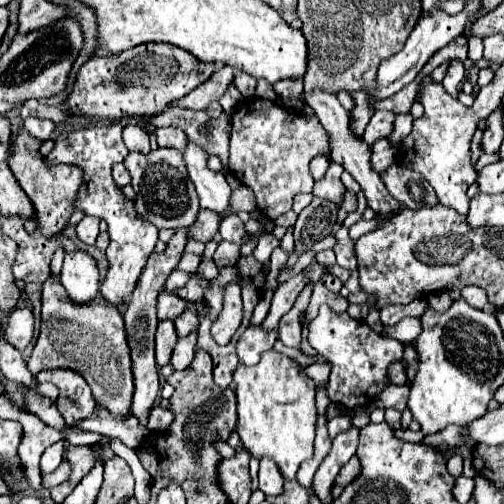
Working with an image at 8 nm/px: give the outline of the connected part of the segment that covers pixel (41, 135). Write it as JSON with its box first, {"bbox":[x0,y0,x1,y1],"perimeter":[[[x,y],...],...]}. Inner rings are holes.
{"bbox":[24,118,54,140],"perimeter":[[[26,118],[24,120],[24,130],[38,140],[48,140],[50,134],[54,132],[54,122],[44,120],[44,118]]]}

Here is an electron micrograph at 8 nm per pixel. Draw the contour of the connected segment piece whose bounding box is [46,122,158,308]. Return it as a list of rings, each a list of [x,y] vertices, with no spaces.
[[[120,122],[58,132],[58,136],[54,138],[54,148],[46,156],[48,166],[70,164],[70,166],[78,166],[84,172],[82,186],[74,200],[74,210],[80,210],[90,216],[98,216],[108,224],[108,232],[110,232],[110,246],[106,250],[108,274],[100,286],[100,292],[108,302],[116,304],[118,308],[122,306],[122,300],[126,300],[132,294],[134,284],[137,283],[150,252],[158,242],[158,228],[136,214],[134,200],[126,198],[112,178],[112,166],[118,162],[124,162],[126,156],[128,156],[128,150],[122,142]]]

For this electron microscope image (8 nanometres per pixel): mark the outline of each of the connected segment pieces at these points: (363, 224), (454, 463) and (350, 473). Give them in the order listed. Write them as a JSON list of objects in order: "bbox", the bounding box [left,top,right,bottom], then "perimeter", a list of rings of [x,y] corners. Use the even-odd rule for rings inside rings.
[{"bbox":[350,220,378,240],"perimeter":[[[358,220],[352,228],[350,228],[350,238],[358,240],[360,236],[364,236],[366,232],[372,232],[374,228],[378,228],[376,220]]]},{"bbox":[447,452,463,478],"perimeter":[[[459,452],[447,460],[447,468],[455,478],[463,474],[463,459]]]},{"bbox":[330,458,360,498],"perimeter":[[[352,458],[352,460],[350,460],[348,464],[344,464],[344,468],[338,472],[338,476],[336,476],[336,480],[334,480],[334,490],[330,490],[330,492],[332,492],[332,498],[338,498],[340,492],[342,492],[342,488],[344,488],[346,484],[350,484],[358,474],[360,474],[360,462],[358,462],[358,458]]]}]

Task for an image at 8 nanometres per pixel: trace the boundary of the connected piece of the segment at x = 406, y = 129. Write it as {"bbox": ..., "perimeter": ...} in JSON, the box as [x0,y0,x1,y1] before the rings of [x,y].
{"bbox":[388,114,412,142],"perimeter":[[[398,114],[396,118],[396,128],[392,132],[392,136],[388,138],[390,142],[400,142],[404,136],[408,136],[412,130],[412,116],[410,114]]]}

